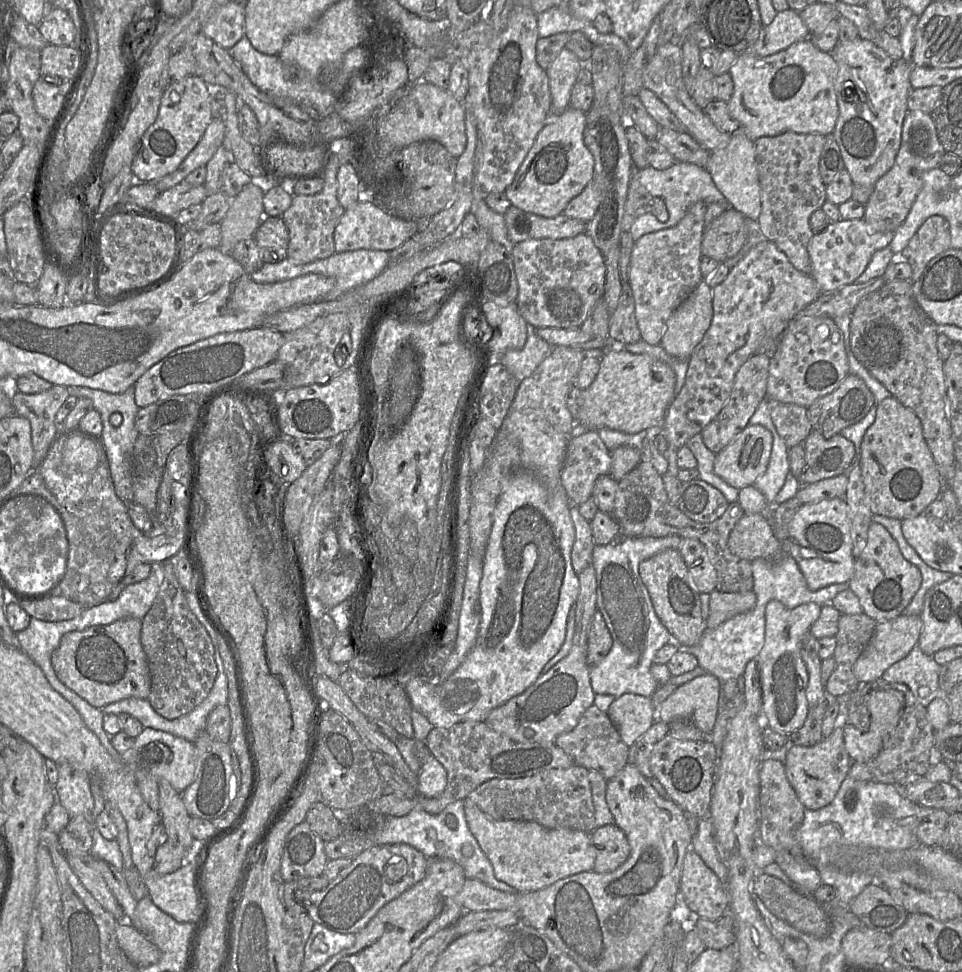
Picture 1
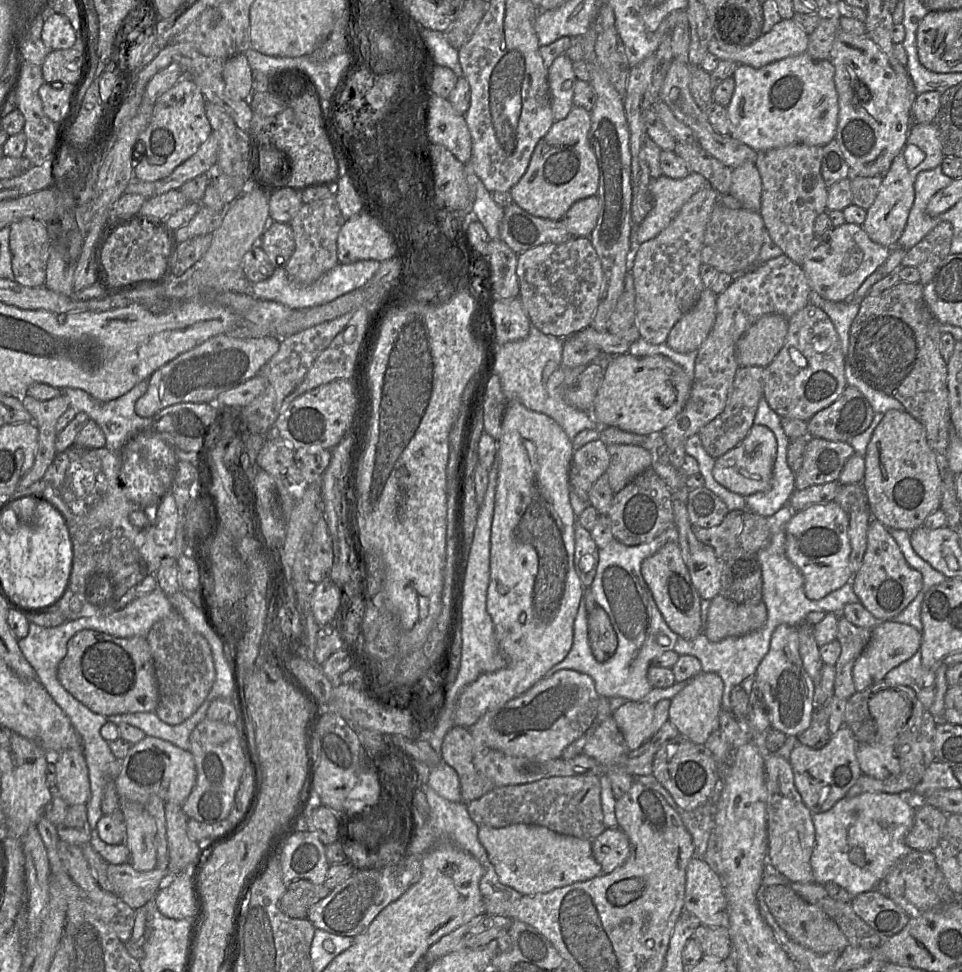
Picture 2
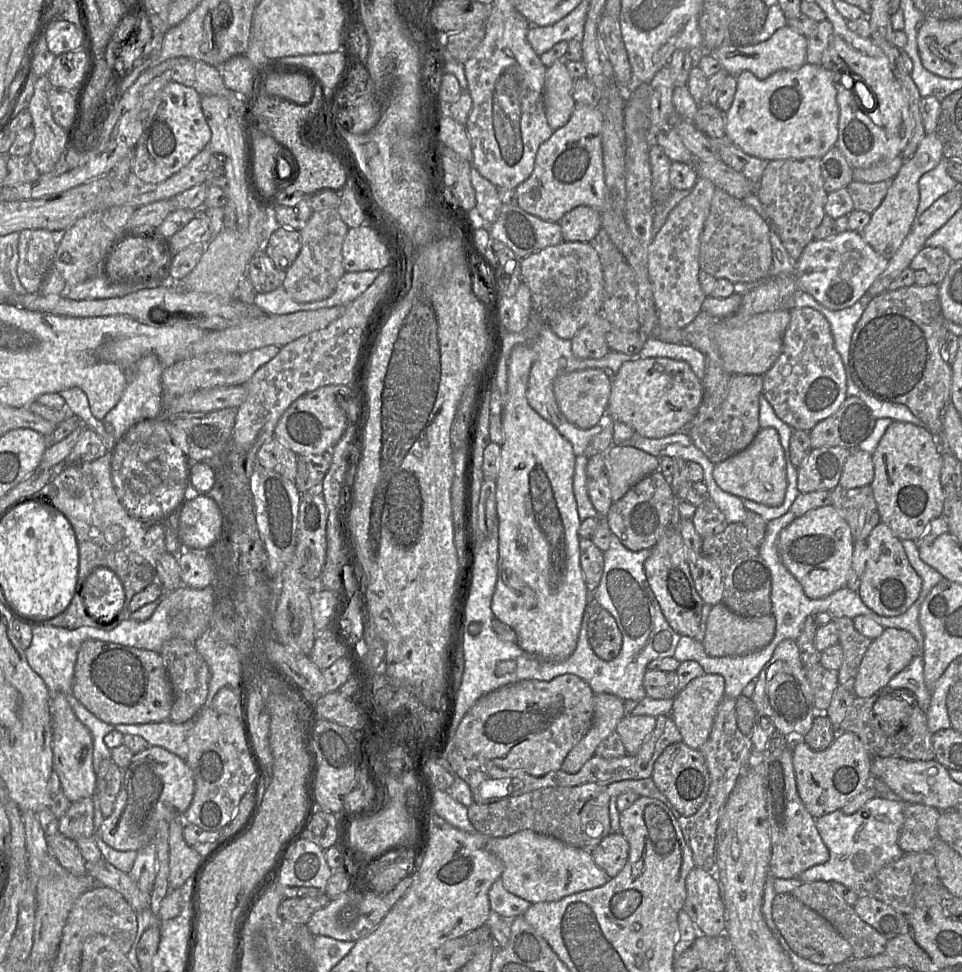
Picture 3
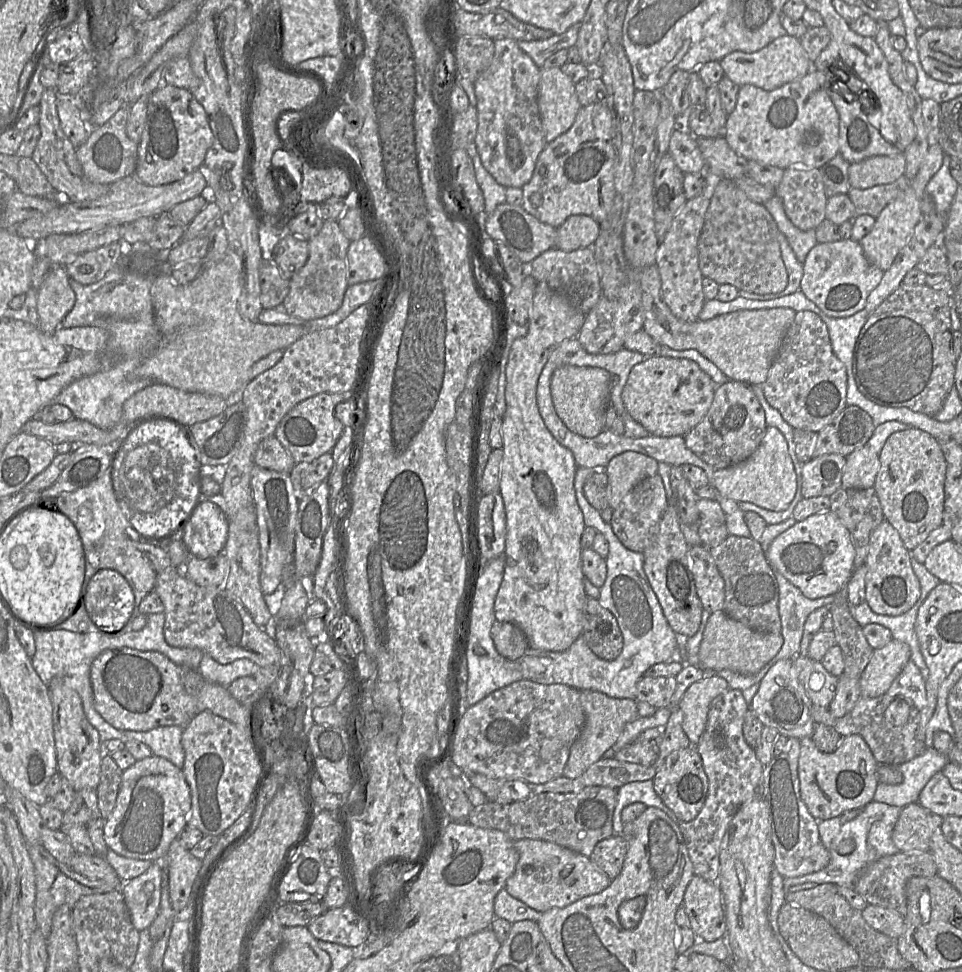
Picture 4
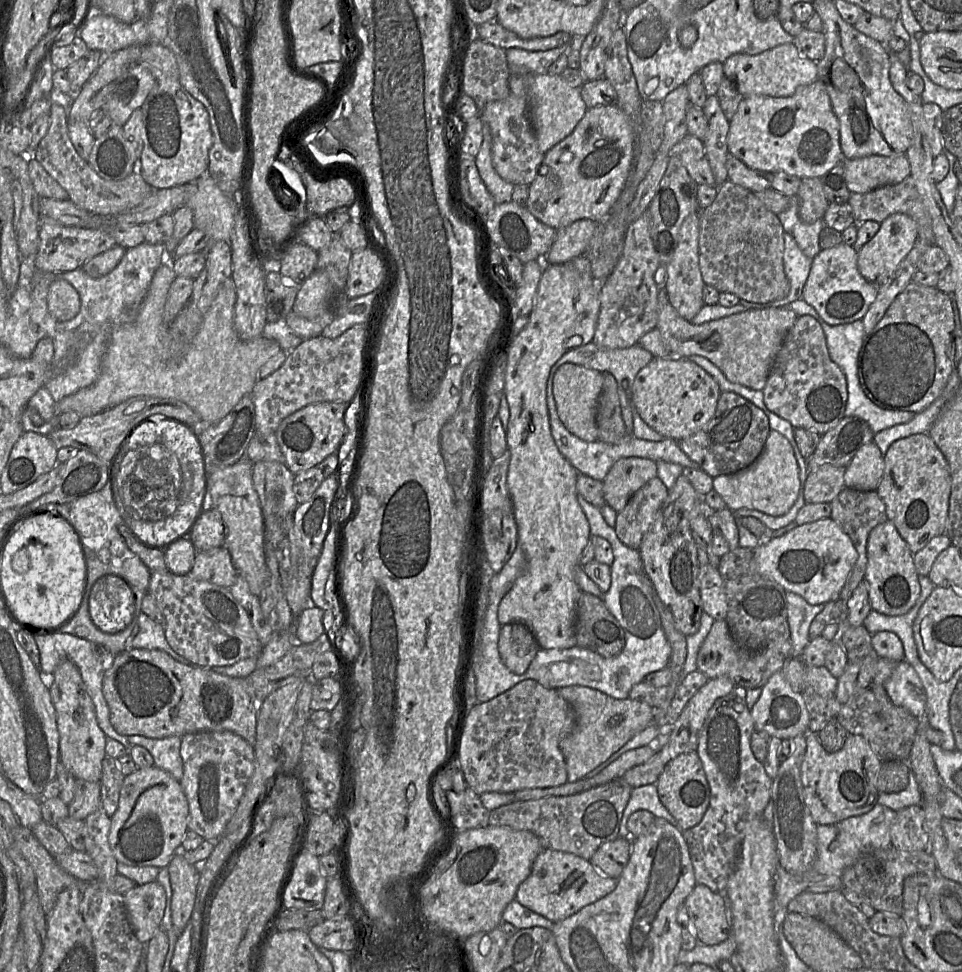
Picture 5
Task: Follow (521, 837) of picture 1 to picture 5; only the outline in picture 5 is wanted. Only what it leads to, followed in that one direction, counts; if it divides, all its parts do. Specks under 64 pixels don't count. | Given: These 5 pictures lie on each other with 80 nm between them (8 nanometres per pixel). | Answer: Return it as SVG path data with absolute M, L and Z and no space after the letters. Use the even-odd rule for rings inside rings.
M545 848L535 858L529 876L517 888L515 899L531 911L558 922L611 893L616 885L617 878L600 874L590 860Z

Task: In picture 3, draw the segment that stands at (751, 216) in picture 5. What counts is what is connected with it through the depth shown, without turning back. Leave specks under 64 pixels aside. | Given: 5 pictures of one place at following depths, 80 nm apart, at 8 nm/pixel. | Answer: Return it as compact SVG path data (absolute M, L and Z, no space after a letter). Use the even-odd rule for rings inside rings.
M716 188L700 236L700 269L732 283L759 283L769 276L772 266L770 229L770 221L764 220L753 207Z

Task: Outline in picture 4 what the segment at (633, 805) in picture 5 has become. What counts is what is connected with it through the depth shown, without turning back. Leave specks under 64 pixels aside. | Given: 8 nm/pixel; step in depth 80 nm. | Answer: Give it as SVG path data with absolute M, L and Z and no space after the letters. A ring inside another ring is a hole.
M653 780L634 781L617 789L617 802L613 813L614 834L622 834L623 832L623 808L635 802L641 802L647 807L659 808L664 811L677 825L679 824L679 818L663 803L656 793Z

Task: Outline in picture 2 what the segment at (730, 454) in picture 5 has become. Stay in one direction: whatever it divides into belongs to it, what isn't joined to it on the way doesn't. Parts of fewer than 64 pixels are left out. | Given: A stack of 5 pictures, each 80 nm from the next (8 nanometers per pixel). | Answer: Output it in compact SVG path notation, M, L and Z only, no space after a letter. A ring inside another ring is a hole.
M746 366L736 371L727 403L722 413L697 433L706 452L714 459L738 446L754 425L758 403L764 397L765 367Z

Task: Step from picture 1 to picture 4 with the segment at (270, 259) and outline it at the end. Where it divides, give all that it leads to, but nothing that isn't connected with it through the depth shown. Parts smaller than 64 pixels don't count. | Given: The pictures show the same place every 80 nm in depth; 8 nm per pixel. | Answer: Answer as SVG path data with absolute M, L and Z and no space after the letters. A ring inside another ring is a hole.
M286 232L275 245L272 260L283 277L290 280L305 264L308 257L308 240Z

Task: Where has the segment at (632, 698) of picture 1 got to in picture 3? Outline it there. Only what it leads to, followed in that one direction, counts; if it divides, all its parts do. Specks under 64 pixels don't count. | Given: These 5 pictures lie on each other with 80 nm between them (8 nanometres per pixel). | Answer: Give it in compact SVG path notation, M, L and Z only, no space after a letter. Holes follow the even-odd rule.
M625 715L618 723L616 731L619 734L627 754L637 753L642 743L653 731L656 719L648 715Z

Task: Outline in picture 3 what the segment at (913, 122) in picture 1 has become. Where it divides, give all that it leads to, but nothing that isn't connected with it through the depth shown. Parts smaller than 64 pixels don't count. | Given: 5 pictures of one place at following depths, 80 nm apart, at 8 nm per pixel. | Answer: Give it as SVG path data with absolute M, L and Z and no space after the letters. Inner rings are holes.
M936 133L926 134L916 153L910 158L903 160L903 164L897 175L891 180L891 186L881 205L871 214L871 219L862 231L863 239L881 256L890 260L900 248L905 238L910 233L916 219L917 208L920 201L919 179L923 174L933 170L944 158L943 147Z

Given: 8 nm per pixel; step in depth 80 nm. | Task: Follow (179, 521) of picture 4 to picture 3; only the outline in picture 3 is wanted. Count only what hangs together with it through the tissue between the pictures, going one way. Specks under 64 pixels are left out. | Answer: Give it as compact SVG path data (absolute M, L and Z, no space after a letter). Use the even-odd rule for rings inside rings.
M166 418L141 421L126 432L112 456L111 476L117 497L133 518L143 522L161 522L177 511L184 502L190 486L191 463L185 453L173 442L167 431Z

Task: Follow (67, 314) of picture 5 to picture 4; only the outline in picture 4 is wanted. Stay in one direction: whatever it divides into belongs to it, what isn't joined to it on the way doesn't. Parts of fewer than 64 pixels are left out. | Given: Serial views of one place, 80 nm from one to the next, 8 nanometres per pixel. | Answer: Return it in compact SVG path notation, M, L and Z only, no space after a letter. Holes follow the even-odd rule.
M64 266L52 267L38 290L39 329L45 333L54 333L74 307L75 300Z

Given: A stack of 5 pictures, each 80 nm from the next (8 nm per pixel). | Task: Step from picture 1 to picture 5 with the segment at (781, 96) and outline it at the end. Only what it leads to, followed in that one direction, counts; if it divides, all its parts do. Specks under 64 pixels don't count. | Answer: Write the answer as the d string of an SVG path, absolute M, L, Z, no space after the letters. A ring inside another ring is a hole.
M819 79L798 88L788 97L743 97L729 124L729 152L760 173L785 172L800 179L821 178L844 160L840 124L826 87Z

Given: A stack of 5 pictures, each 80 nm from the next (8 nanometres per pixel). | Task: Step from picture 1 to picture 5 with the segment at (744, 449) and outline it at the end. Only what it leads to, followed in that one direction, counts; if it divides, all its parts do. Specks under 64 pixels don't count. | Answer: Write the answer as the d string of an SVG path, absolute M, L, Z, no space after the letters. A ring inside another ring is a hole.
M771 429L763 451L752 464L733 474L714 477L712 483L713 490L732 511L747 508L770 516L782 516L790 510L798 495L798 465L789 441Z

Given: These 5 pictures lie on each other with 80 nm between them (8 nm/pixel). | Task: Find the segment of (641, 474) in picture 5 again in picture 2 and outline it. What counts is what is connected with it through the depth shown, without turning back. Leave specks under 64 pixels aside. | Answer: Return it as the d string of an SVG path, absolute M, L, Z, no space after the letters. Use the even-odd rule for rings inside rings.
M611 444L607 449L609 466L606 475L614 494L650 468L653 462L652 453L638 445Z

